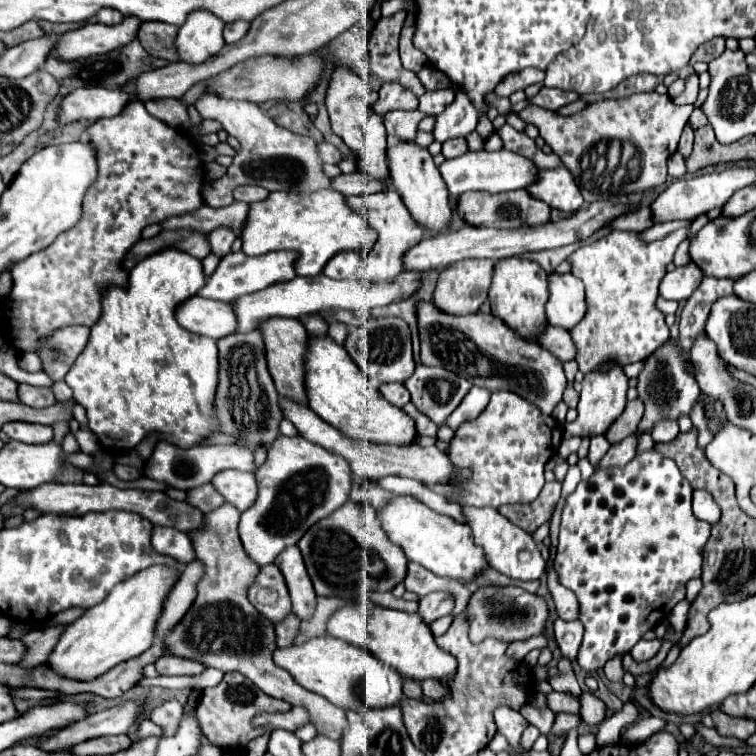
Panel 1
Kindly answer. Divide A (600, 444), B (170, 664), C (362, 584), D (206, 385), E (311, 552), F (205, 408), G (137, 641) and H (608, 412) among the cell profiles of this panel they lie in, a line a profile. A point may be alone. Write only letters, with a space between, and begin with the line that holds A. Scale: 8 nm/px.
A
B
C E
D F
G
H

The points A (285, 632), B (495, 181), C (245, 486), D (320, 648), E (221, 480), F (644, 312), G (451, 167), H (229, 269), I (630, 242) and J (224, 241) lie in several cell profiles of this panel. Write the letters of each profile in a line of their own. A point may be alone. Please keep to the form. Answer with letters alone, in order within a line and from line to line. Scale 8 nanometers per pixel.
A
B G
C E
D
F I
H
J

